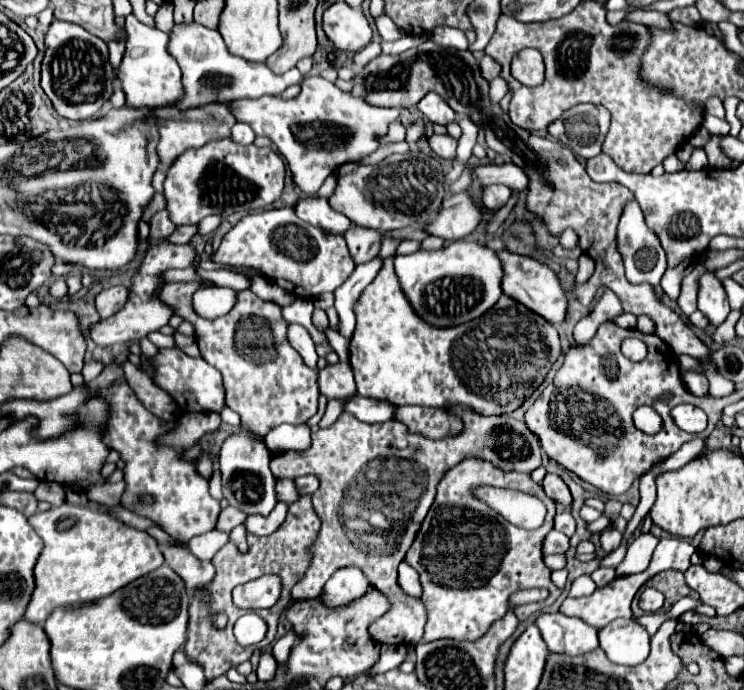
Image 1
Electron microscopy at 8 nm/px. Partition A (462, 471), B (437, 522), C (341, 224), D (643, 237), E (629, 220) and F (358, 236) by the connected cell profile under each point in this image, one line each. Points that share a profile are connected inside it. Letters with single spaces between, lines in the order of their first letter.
A B
C
D E
F

